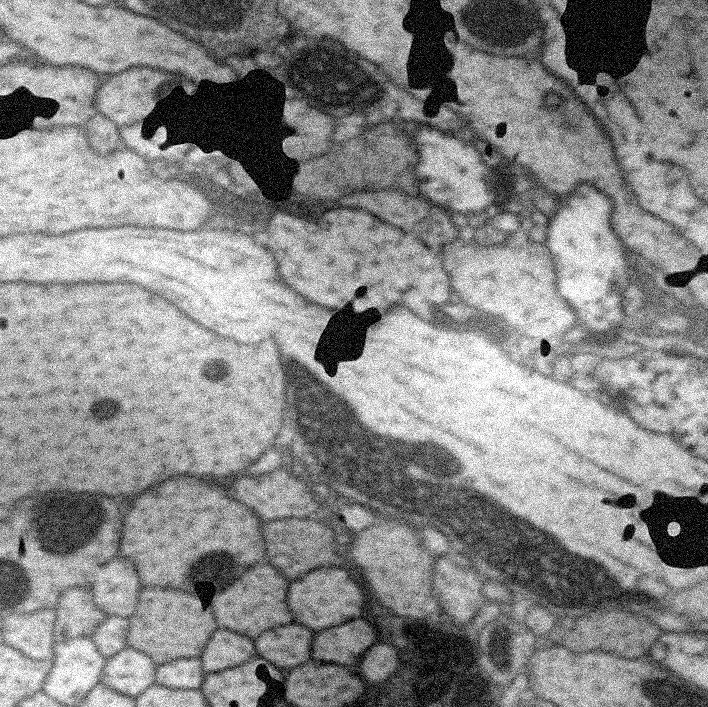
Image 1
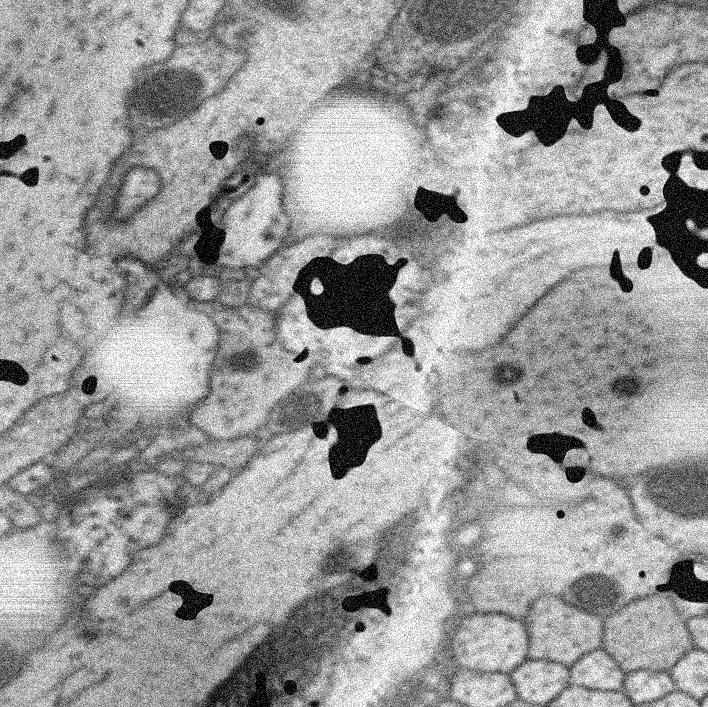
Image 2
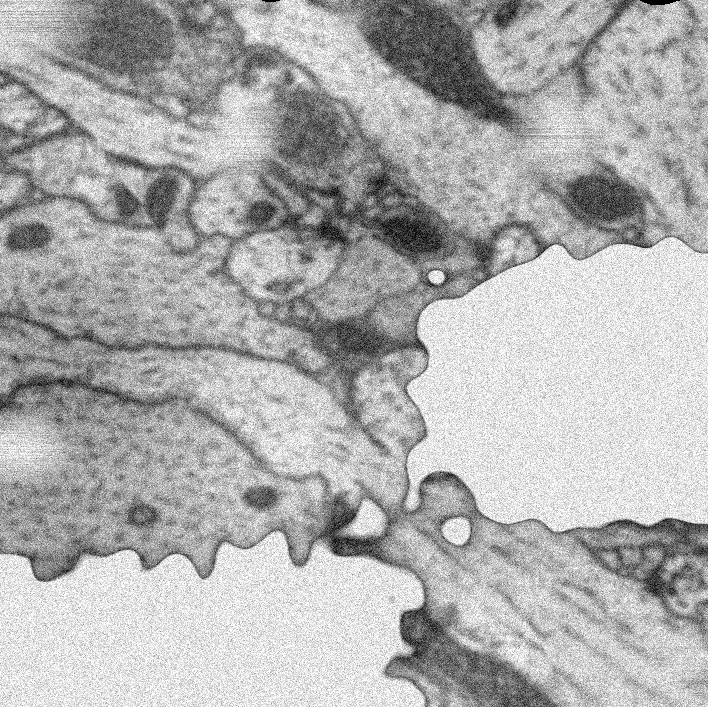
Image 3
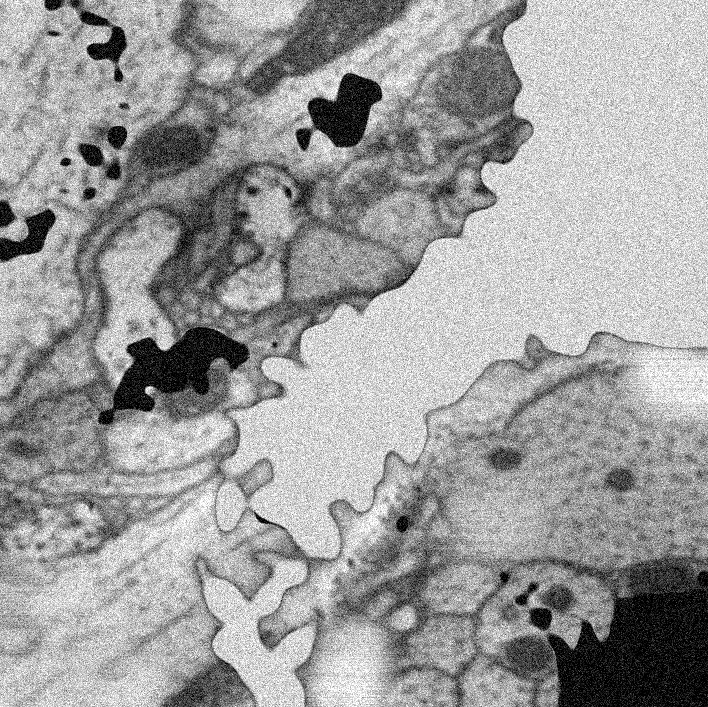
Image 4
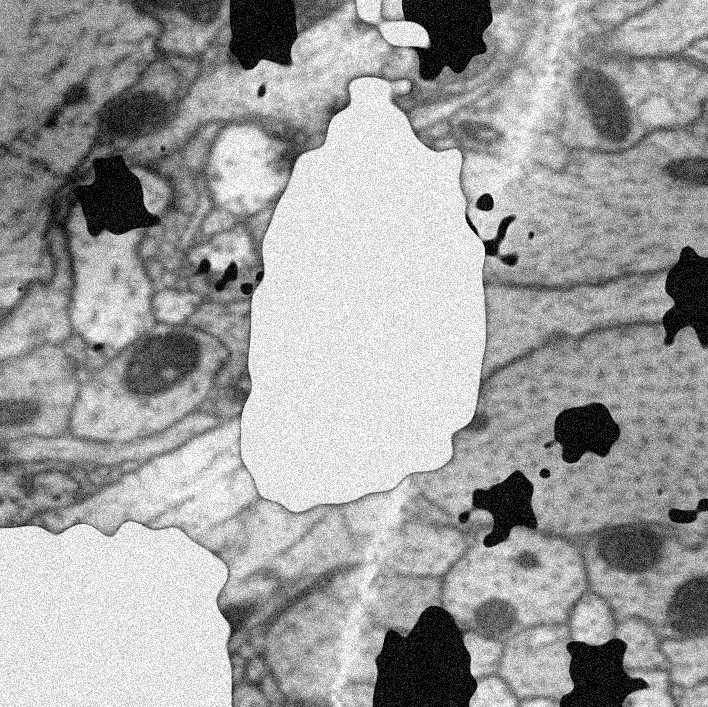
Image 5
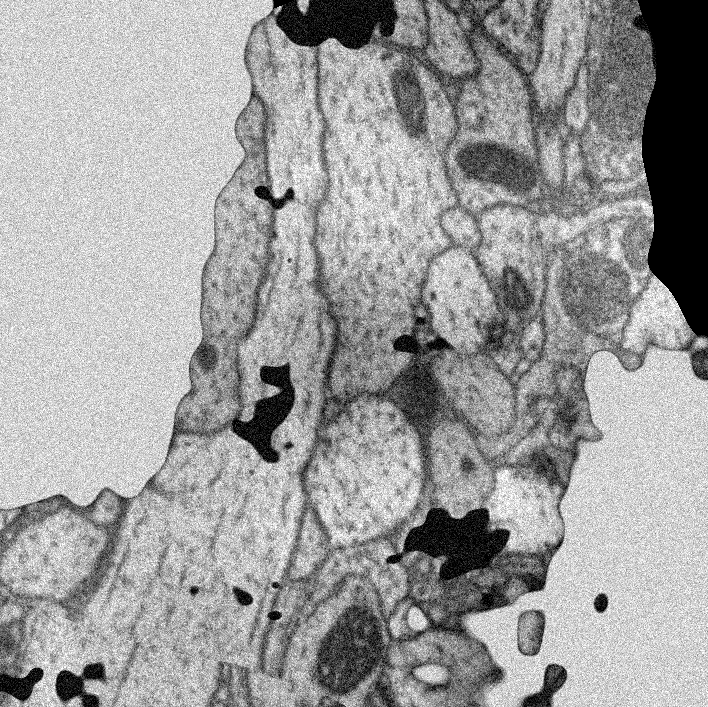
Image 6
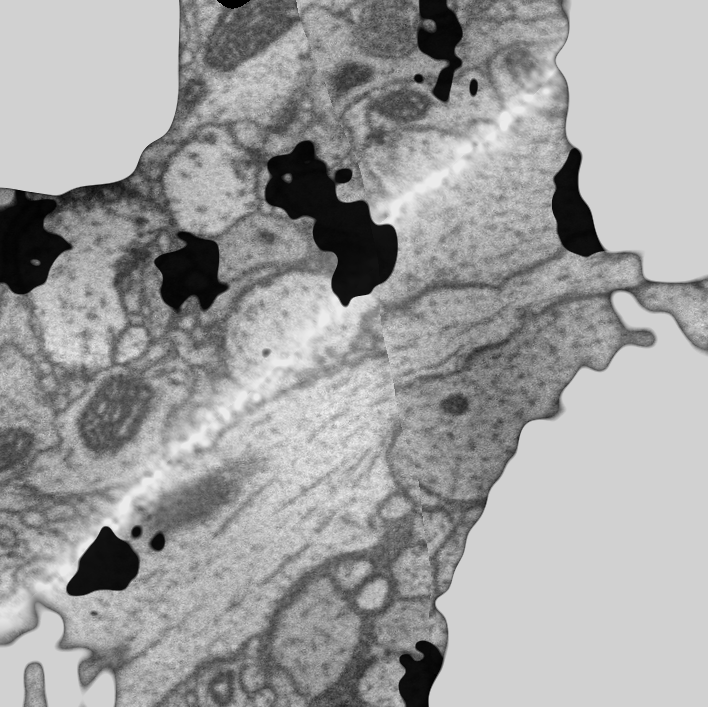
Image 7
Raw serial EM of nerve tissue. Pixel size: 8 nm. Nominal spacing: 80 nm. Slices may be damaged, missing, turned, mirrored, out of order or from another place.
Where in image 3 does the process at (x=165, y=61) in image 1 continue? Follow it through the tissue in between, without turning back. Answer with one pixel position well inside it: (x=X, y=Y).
(x=122, y=125)

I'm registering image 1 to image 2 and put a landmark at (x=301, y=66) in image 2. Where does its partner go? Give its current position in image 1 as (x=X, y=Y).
(x=369, y=24)

